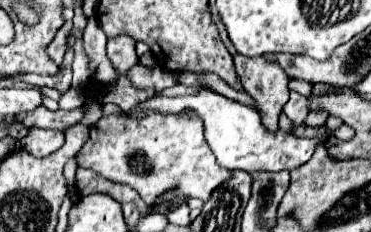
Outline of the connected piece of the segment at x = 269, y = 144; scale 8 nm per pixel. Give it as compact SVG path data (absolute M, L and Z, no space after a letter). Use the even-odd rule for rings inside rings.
M201 88L197 96L178 97L171 103L154 103L154 97L149 98L139 104L139 109L128 115L132 118L141 118L149 110L159 111L161 114L177 114L178 110L186 108L195 110L203 118L205 140L211 146L213 154L217 156L217 162L229 170L245 170L249 174L281 172L281 170L291 172L291 170L297 170L297 166L303 166L305 162L309 162L317 144L323 142L323 138L297 138L283 130L269 132L265 130L261 116L257 114L255 108L243 106L207 88Z

